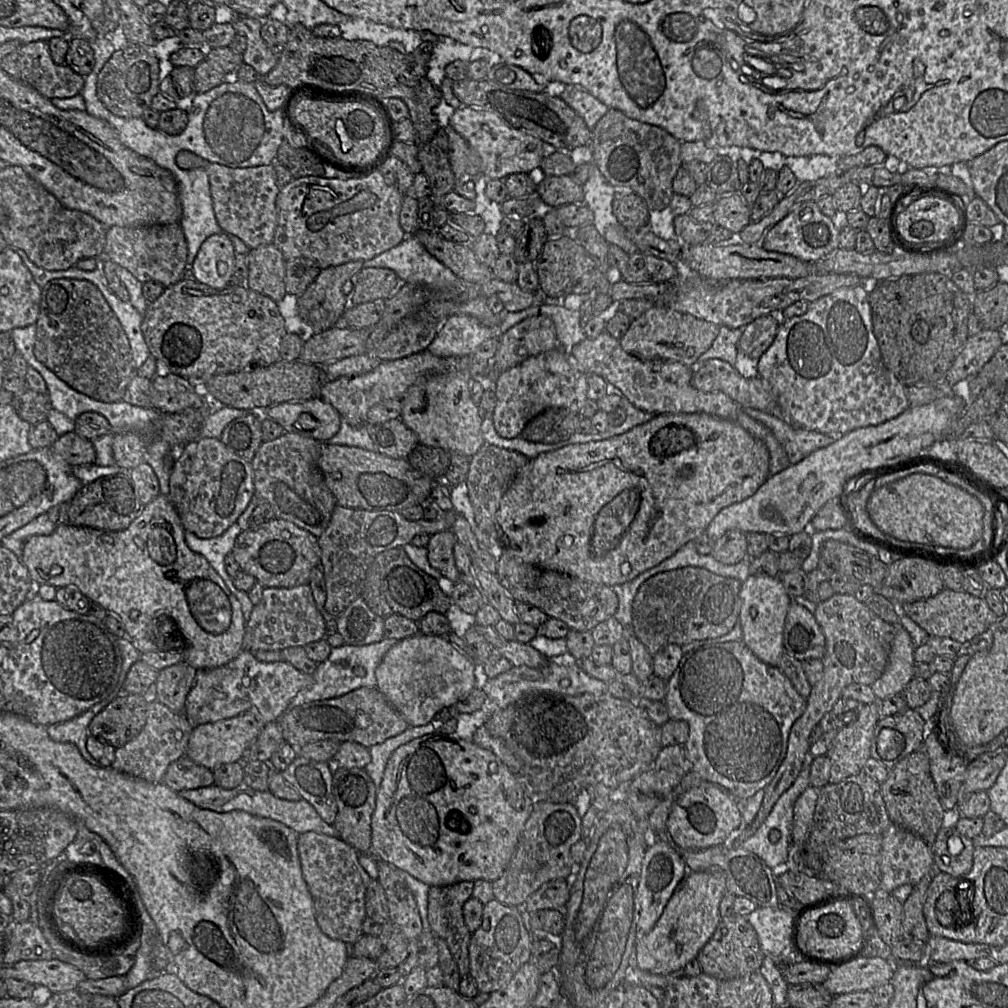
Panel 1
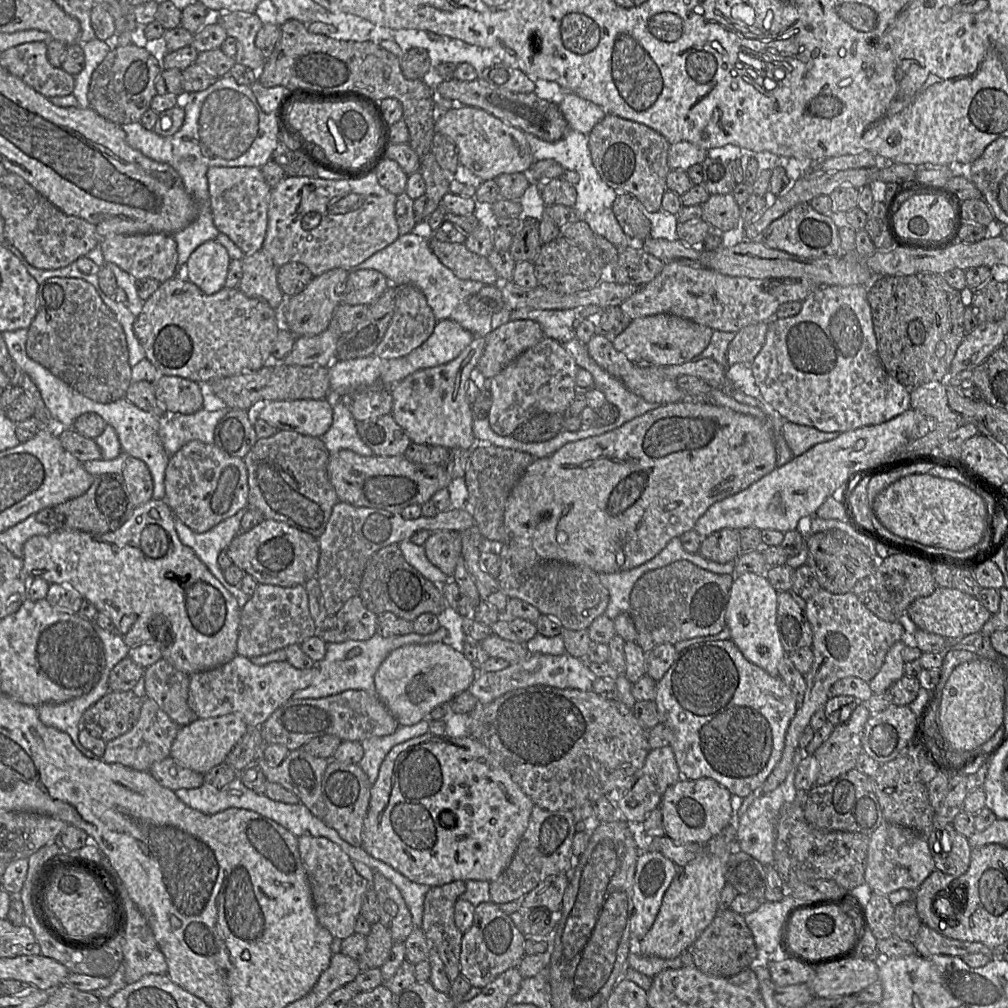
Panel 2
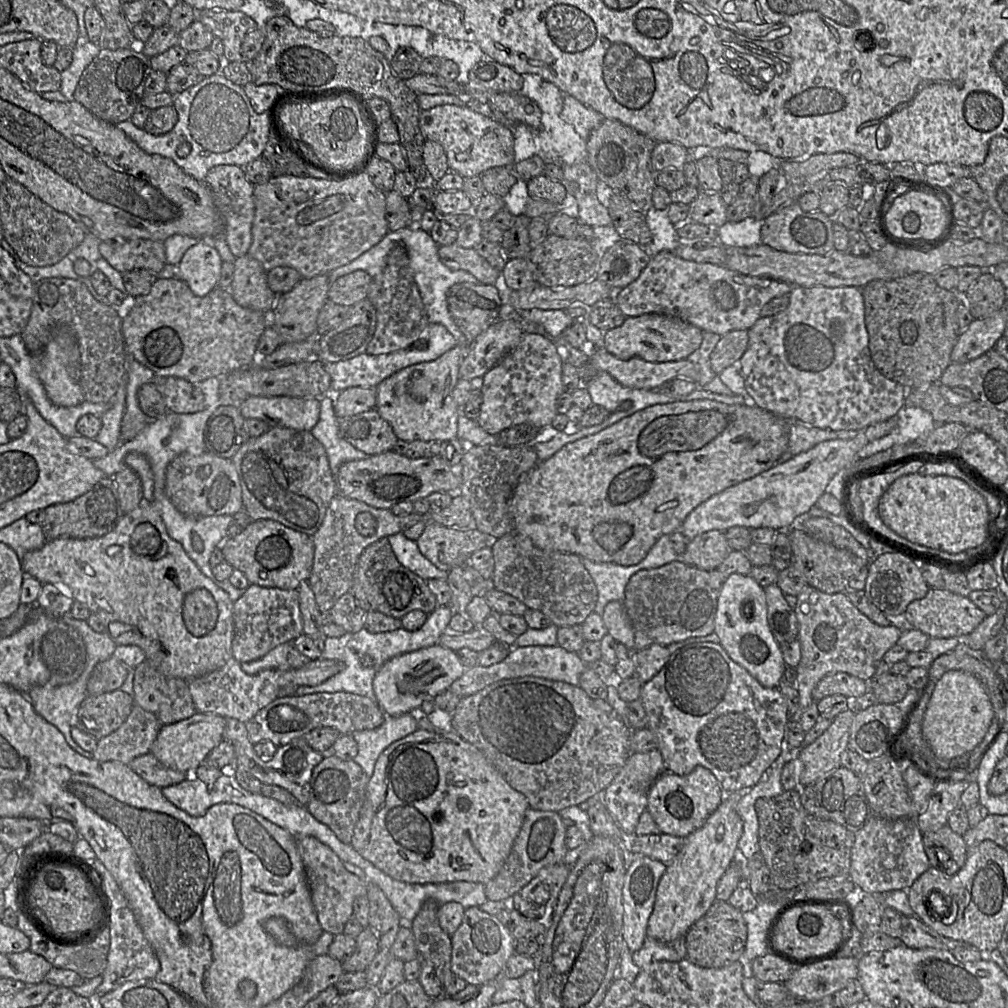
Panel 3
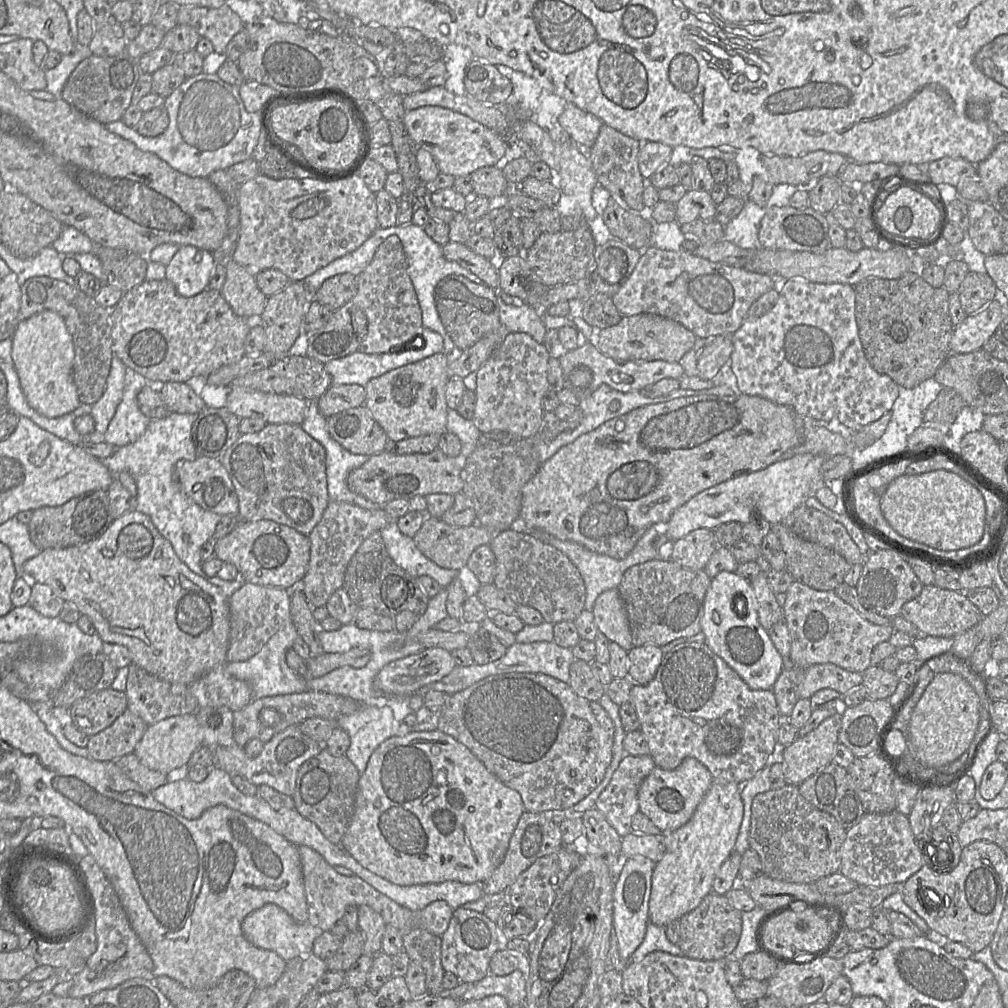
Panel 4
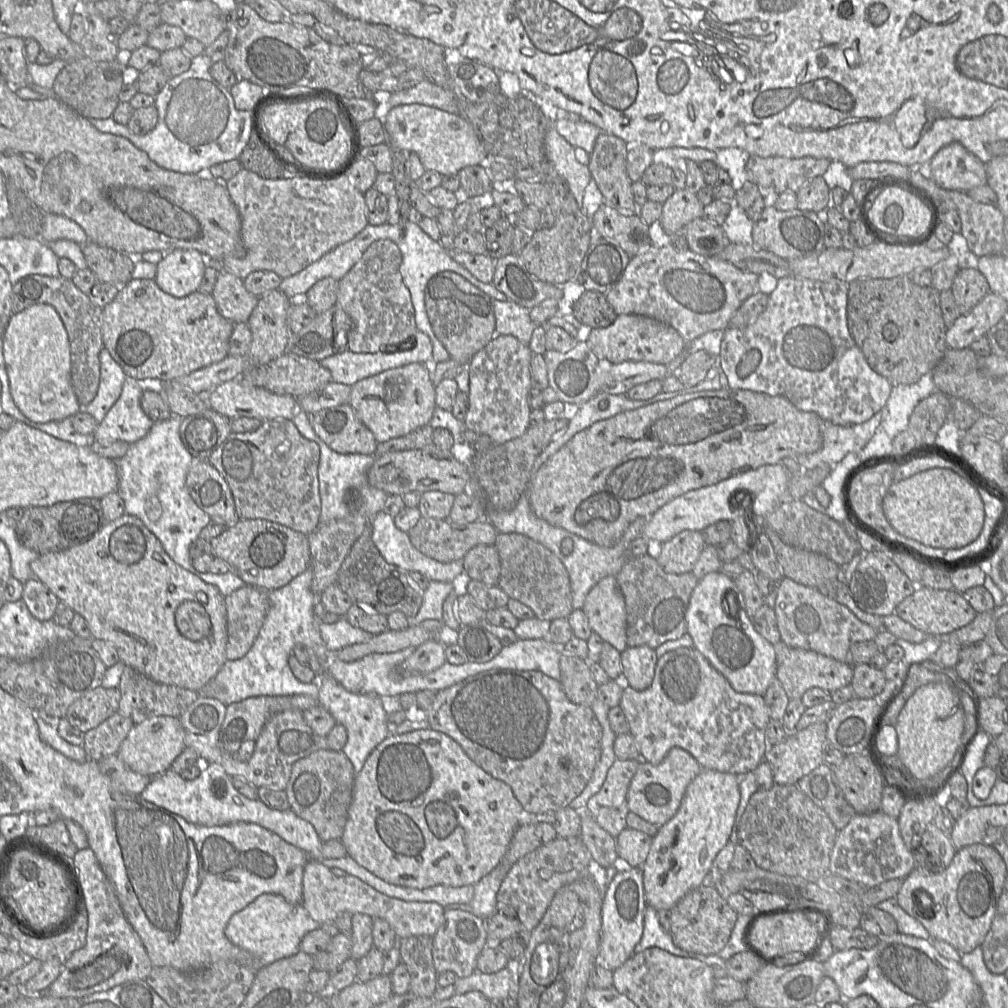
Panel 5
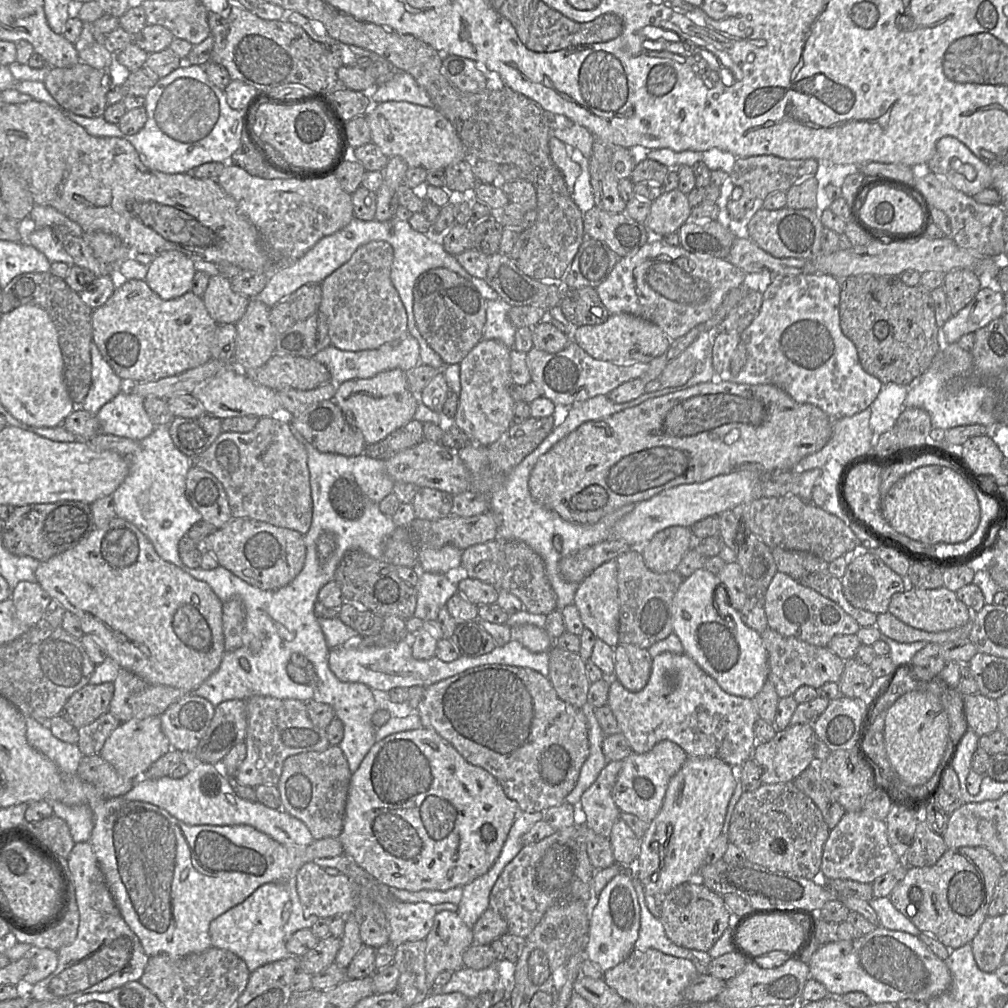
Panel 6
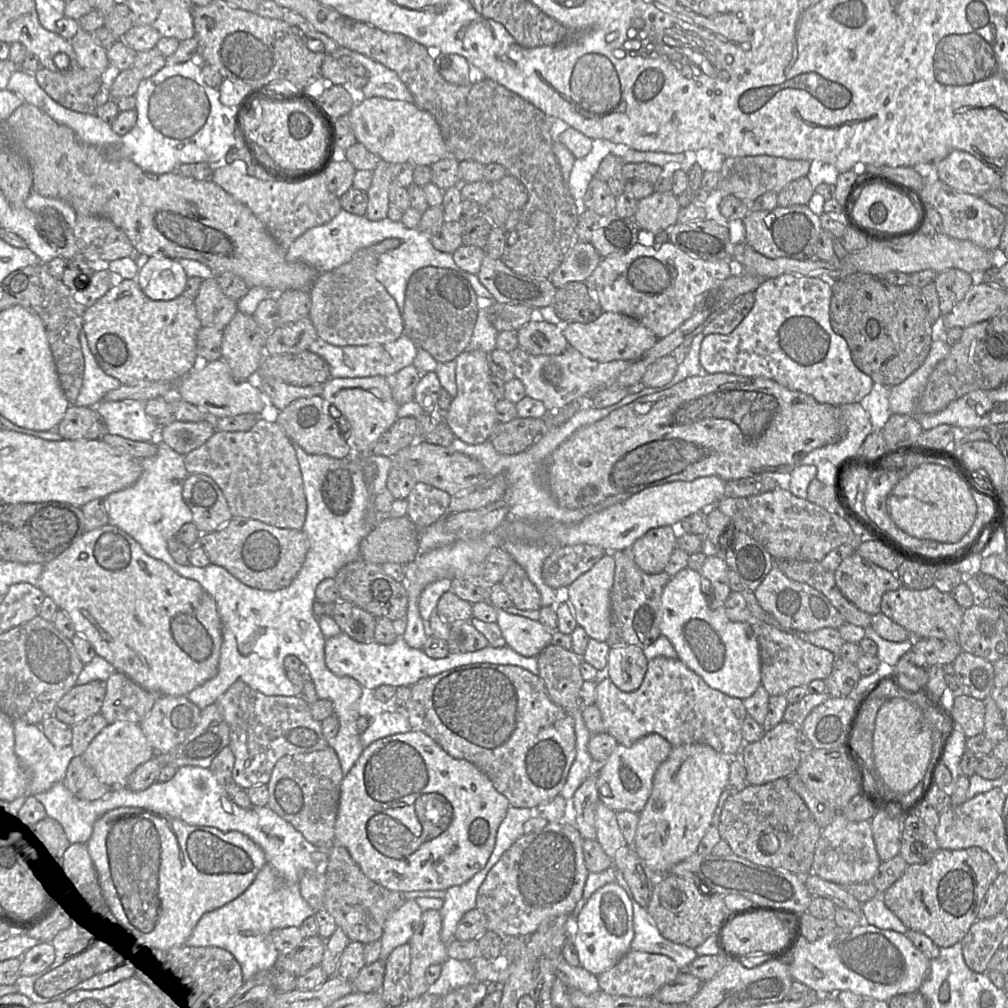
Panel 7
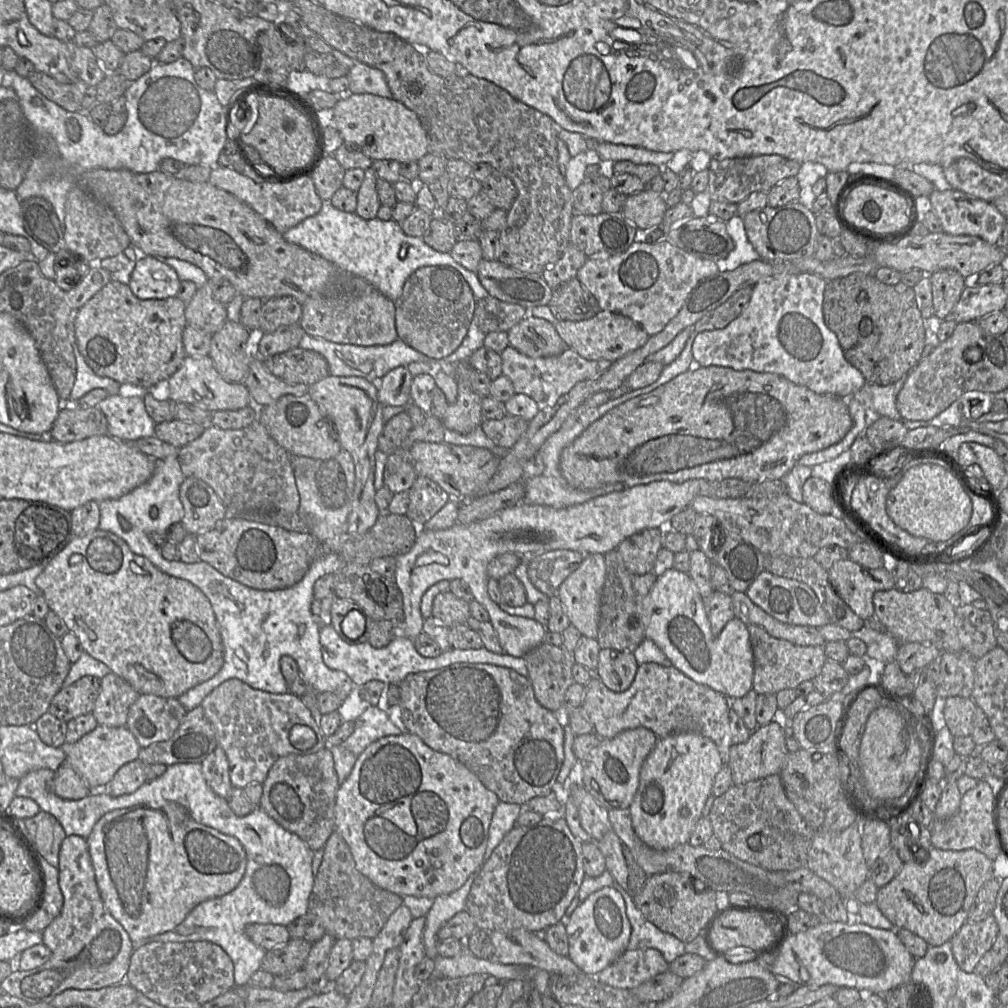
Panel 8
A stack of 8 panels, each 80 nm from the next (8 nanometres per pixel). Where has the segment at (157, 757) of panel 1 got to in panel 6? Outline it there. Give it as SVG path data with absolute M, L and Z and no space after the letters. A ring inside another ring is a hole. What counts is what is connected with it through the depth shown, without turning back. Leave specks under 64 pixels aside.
M108 712L91 724L78 728L77 746L82 754L92 756L100 753L107 738L120 724L120 721Z

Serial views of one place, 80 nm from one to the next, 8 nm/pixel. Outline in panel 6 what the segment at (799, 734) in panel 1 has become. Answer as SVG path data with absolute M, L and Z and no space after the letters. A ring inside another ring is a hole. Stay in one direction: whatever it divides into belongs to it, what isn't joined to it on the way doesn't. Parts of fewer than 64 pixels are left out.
M780 571L775 573L770 582L763 605L769 628L783 636L794 637L819 647L826 647L836 635L856 634L860 629L857 621L837 603Z

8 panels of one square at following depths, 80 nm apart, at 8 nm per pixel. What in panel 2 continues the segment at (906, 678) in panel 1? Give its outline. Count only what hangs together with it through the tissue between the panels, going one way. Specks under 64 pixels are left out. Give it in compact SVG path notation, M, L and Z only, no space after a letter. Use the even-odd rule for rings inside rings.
M905 640L897 641L887 650L880 670L868 682L868 686L873 693L881 694L887 692L894 682L904 676L904 661L901 652L905 642Z

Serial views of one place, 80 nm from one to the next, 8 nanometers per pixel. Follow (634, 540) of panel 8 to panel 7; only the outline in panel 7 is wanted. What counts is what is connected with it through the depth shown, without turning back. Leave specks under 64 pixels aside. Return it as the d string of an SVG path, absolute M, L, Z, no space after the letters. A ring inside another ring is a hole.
M664 526L649 530L628 549L635 564L649 574L664 571L672 552L677 548L677 527Z

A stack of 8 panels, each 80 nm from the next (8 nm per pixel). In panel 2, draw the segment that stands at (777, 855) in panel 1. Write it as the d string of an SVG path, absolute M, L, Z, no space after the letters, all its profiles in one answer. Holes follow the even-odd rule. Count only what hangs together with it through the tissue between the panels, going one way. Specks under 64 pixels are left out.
M802 748L795 753L793 768L776 789L755 799L743 814L735 813L738 822L737 841L739 849L752 856L764 866L773 865L775 826L779 811L784 804L793 802L797 797L797 790L794 786L795 767L804 757L804 753L805 750Z

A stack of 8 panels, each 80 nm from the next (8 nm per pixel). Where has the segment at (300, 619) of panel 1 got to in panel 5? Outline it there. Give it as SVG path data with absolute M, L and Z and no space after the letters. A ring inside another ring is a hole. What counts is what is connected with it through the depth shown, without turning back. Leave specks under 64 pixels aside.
M246 584L225 597L226 660L240 659L252 647L269 608L267 591Z

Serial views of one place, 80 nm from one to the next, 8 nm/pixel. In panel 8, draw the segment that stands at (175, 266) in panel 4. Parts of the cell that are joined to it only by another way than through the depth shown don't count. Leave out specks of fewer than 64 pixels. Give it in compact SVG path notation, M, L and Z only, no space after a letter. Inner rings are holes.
M146 256L136 262L128 285L139 299L167 299L177 295L181 280L162 259Z

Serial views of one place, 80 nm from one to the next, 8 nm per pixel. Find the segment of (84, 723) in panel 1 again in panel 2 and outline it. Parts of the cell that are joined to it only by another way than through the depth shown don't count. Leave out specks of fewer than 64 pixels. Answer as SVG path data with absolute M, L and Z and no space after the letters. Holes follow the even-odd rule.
M99 682L89 693L63 703L44 703L37 707L38 716L48 727L56 728L71 738L74 746L88 759L100 759L79 742L83 713L109 691L108 682Z

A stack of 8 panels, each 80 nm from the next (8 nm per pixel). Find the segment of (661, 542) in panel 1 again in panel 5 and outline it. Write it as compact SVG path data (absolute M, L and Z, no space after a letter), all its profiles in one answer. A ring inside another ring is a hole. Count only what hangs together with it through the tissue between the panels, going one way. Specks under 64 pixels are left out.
M734 389L683 393L671 399L619 413L608 419L598 421L577 433L538 469L529 482L529 503L534 514L549 524L567 530L601 547L614 547L621 540L629 525L637 518L649 518L666 503L691 490L714 485L736 473L756 469L764 465L781 463L784 458L795 458L803 454L816 452L822 446L823 423L815 413L797 409L783 396L771 396L760 392Z

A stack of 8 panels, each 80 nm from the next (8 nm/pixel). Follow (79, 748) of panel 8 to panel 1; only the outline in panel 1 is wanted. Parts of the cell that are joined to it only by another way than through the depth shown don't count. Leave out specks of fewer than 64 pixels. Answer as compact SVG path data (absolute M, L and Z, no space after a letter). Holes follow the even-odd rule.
M244 712L232 718L194 726L185 756L210 770L221 764L240 762L245 749L259 734L264 724L253 712Z

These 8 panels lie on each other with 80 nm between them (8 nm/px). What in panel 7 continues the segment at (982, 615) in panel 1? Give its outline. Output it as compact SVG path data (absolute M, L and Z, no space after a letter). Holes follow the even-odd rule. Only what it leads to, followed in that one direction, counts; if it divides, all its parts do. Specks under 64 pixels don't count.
M934 586L922 590L900 587L885 592L881 599L881 612L908 630L915 639L958 640L964 610L950 593L942 592Z

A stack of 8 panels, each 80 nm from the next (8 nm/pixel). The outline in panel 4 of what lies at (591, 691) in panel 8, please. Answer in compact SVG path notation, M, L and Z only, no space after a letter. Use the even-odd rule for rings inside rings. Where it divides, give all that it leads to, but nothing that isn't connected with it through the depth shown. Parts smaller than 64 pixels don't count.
M704 642L683 643L664 654L654 678L646 685L632 686L629 703L637 713L649 755L663 770L674 770L685 758L692 757L708 769L714 783L739 784L765 767L777 743L781 715L773 692L749 688Z

